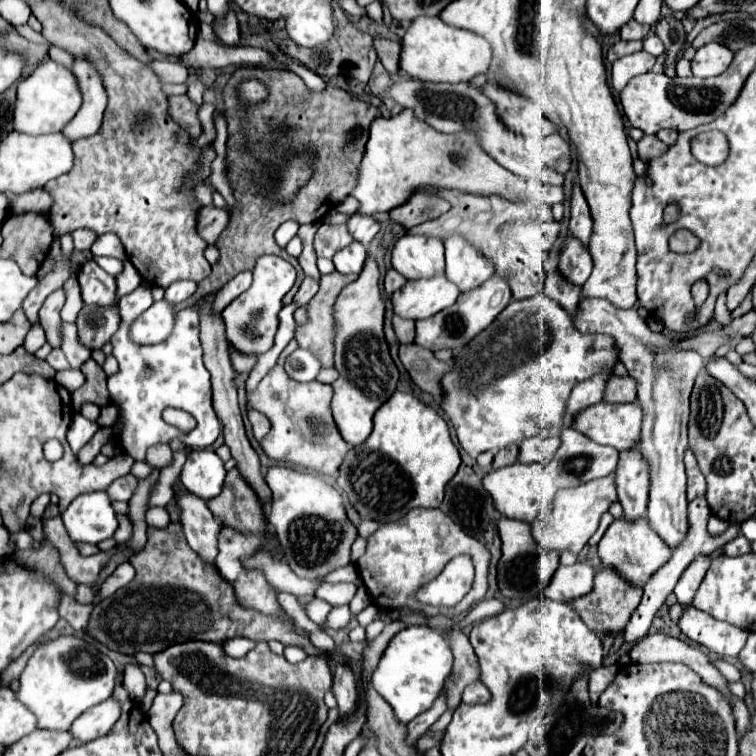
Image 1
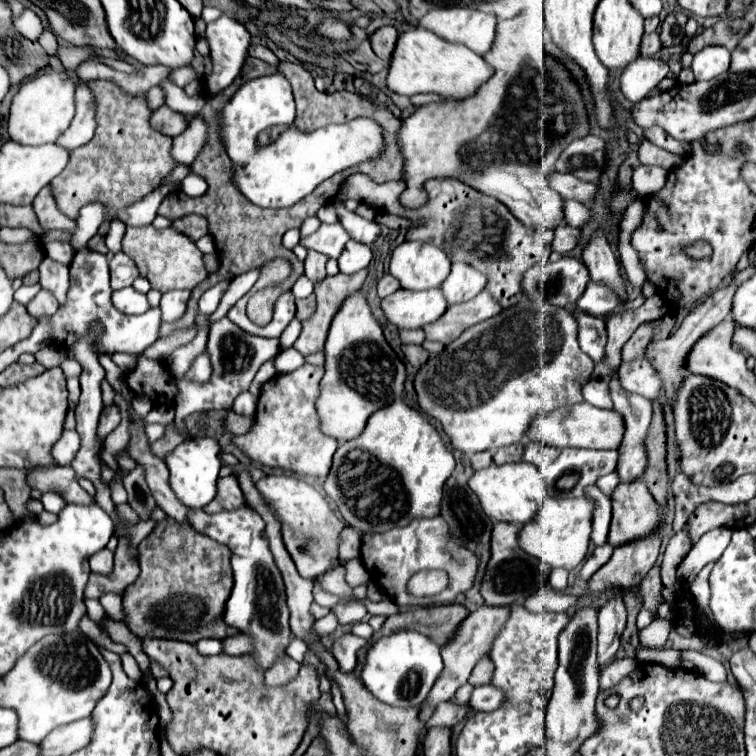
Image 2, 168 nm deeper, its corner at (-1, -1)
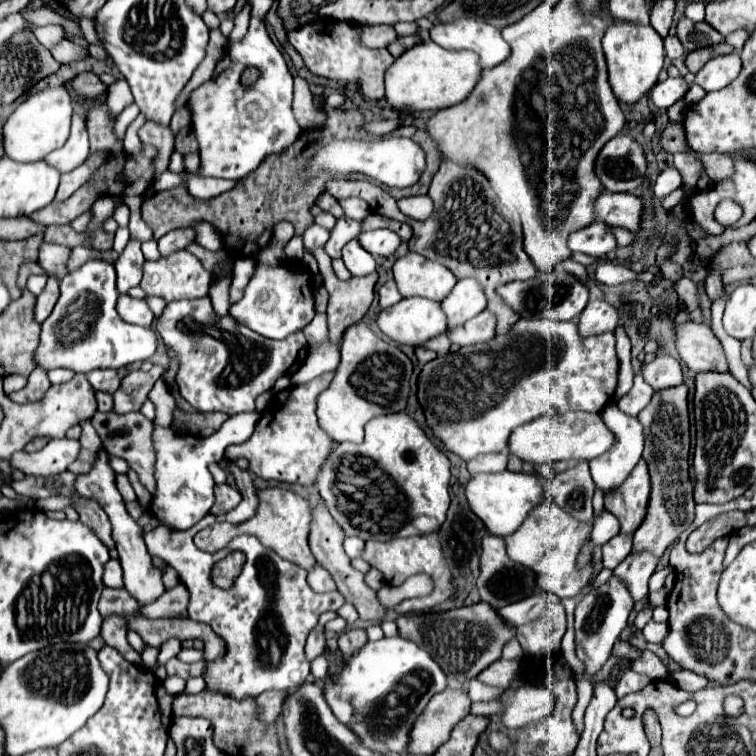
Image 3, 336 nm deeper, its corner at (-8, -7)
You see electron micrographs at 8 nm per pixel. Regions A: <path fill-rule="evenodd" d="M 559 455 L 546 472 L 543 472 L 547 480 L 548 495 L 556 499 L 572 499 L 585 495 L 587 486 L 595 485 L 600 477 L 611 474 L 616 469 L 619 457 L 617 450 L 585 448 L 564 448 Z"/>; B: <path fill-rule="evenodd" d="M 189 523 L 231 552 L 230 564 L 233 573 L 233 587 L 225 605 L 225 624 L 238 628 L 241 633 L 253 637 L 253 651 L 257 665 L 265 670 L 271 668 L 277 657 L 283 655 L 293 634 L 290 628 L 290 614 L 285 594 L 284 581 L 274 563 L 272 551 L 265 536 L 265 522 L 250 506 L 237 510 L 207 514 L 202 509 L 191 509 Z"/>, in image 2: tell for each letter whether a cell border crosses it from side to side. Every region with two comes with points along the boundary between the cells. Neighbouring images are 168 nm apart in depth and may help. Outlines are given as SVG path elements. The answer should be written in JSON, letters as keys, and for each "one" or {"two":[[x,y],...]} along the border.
{"A":"one","B":"one"}

